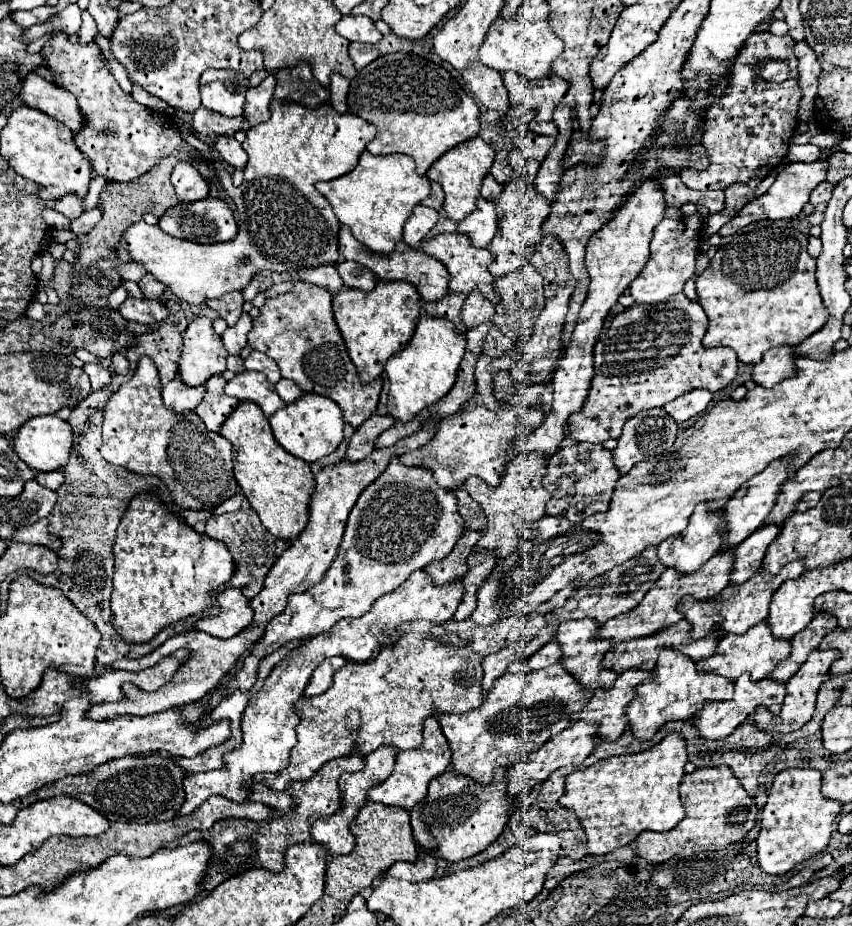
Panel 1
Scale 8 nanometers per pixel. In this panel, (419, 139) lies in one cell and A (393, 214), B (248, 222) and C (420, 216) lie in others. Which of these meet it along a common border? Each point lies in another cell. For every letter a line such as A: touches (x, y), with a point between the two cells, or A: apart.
A: touches (395, 153)
B: touches (375, 131)
C: apart

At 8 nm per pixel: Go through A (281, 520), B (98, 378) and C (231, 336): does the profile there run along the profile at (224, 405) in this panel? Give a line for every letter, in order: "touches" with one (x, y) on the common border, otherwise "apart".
A: touches (228, 416)
B: apart
C: apart

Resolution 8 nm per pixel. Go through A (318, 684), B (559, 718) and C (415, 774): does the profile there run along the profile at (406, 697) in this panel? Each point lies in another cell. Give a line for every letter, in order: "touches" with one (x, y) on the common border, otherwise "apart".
A: touches (331, 682)
B: touches (463, 711)
C: touches (421, 734)

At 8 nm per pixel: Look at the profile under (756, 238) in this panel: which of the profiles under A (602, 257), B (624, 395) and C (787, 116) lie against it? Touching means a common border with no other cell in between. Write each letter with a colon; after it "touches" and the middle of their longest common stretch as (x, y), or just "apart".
A: apart
B: touches (706, 332)
C: apart

